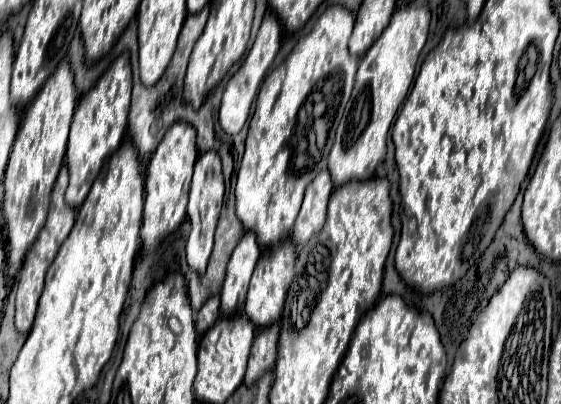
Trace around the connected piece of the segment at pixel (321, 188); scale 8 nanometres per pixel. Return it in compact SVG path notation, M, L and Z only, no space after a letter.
M321 171L307 185L299 217L293 225L293 241L299 249L311 239L311 235L319 233L319 229L323 227L331 189L333 189L333 185L331 185L331 177L327 171Z

